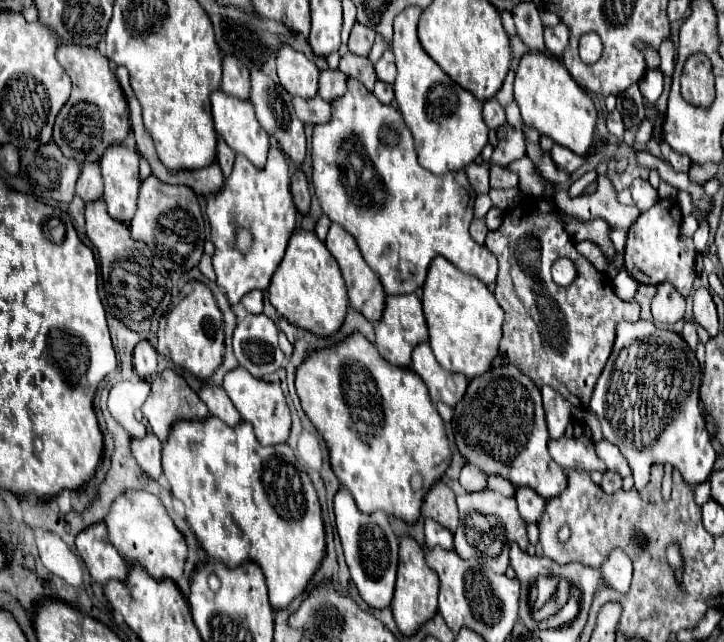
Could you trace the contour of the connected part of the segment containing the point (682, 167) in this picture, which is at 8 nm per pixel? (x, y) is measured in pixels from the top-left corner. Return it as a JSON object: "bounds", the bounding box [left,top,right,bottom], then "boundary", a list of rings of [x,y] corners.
{"bounds":[660,143,692,173],"boundary":[[[661,143],[660,148],[663,159],[668,162],[675,171],[684,173],[688,172],[692,165],[692,161],[687,155],[675,152],[675,150],[666,143]]]}

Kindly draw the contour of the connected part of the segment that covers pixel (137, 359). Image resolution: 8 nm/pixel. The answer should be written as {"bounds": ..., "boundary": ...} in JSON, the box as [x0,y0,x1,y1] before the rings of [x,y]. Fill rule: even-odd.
{"bounds":[134,341,158,379],"boundary":[[[140,341],[134,349],[134,367],[142,379],[148,379],[156,373],[158,365],[158,353],[148,341]]]}

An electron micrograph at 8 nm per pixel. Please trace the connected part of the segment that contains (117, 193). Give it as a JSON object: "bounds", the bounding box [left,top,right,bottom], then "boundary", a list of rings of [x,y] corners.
{"bounds":[100,145,138,223],"boundary":[[[112,145],[100,159],[100,171],[104,179],[104,203],[112,219],[130,223],[136,213],[138,199],[138,153],[124,147]]]}

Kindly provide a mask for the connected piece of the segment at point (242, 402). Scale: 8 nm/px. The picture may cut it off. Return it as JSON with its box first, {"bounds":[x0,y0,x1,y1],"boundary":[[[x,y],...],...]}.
{"bounds":[224,367,290,445],"boundary":[[[236,367],[226,373],[224,391],[230,397],[230,401],[234,403],[234,407],[238,409],[238,413],[242,415],[242,421],[252,423],[260,445],[286,443],[286,439],[290,435],[290,409],[288,409],[286,397],[278,383],[268,383],[264,379],[256,379],[246,369]]]}

